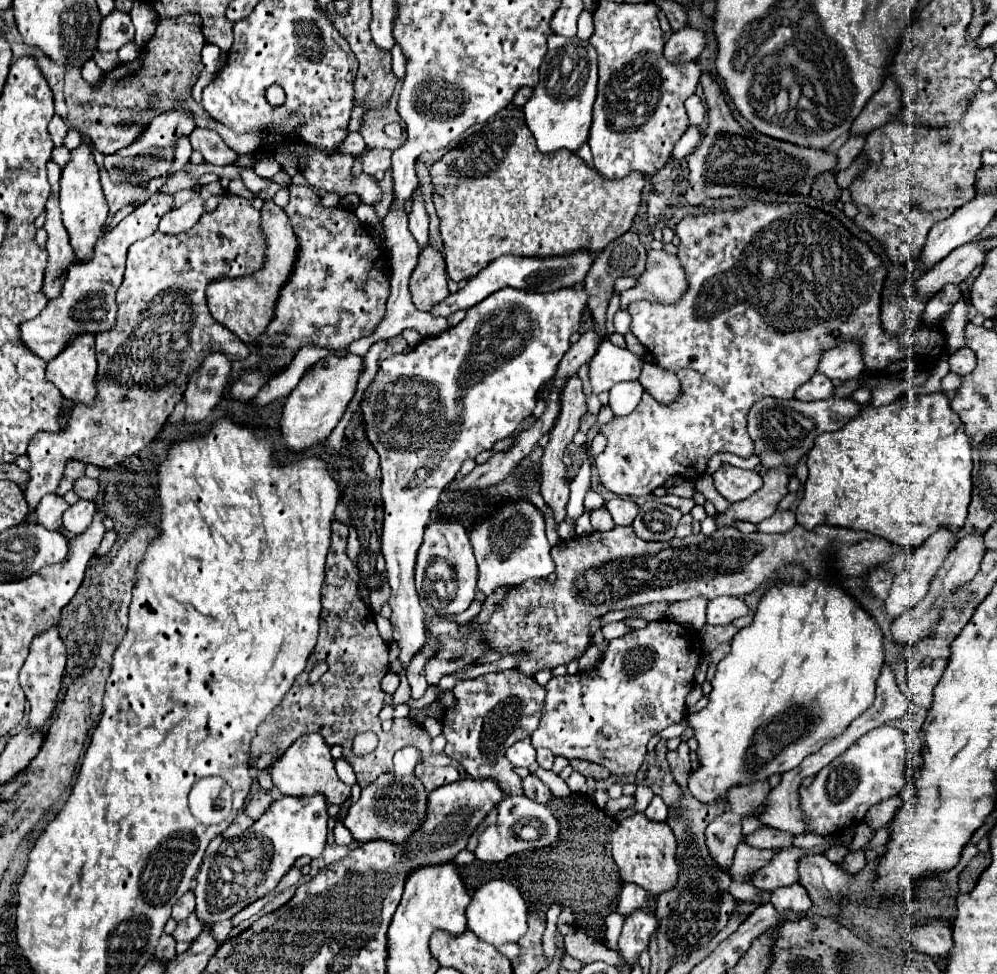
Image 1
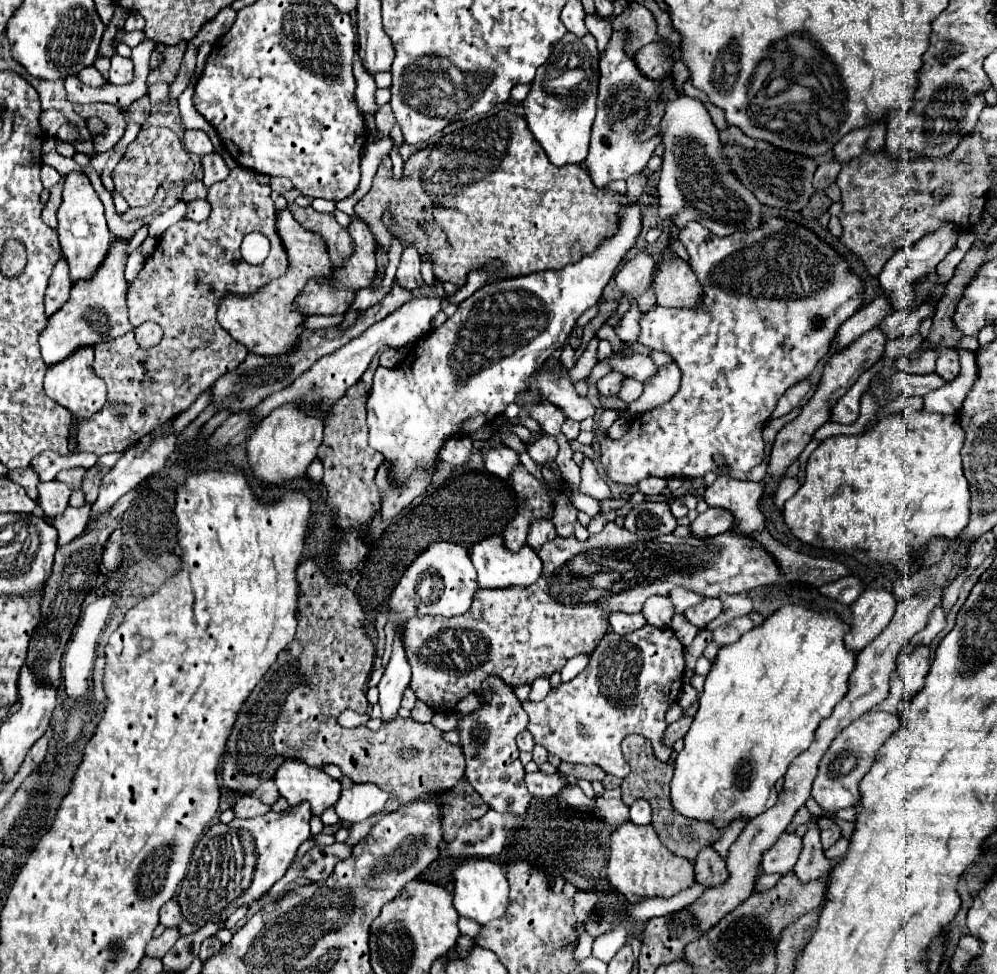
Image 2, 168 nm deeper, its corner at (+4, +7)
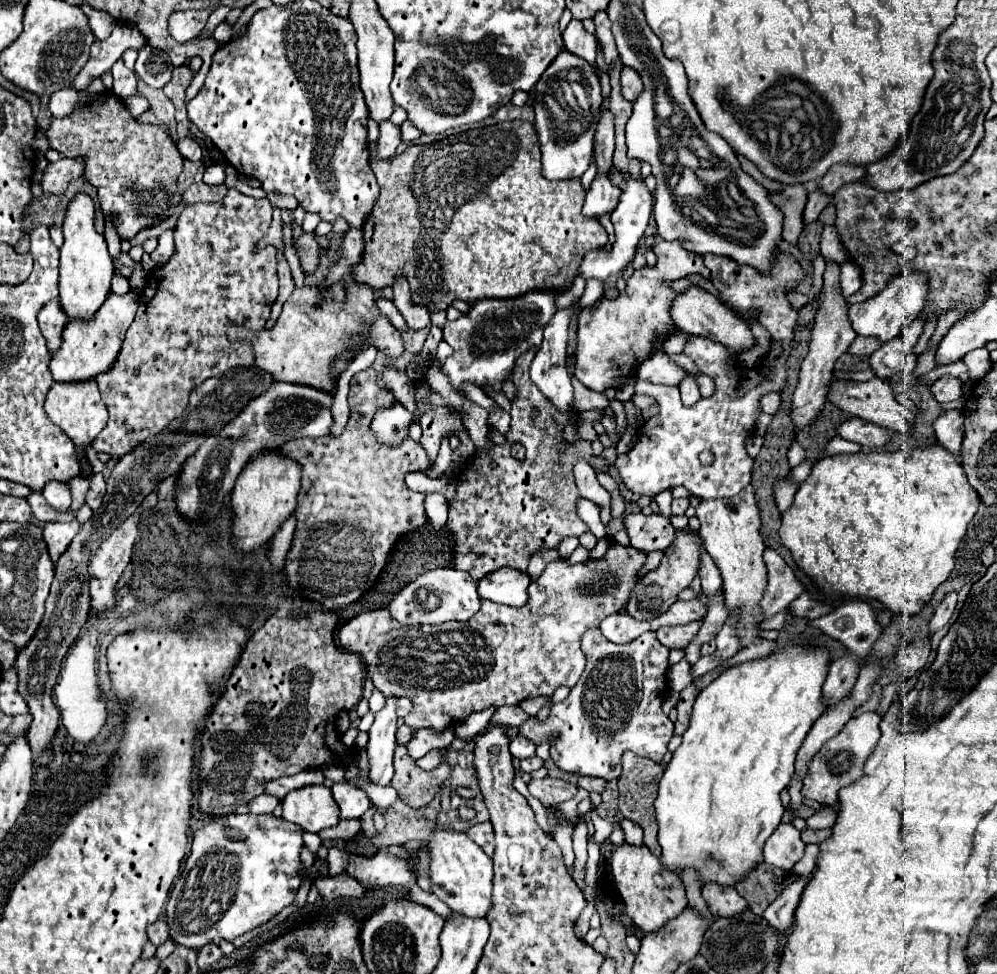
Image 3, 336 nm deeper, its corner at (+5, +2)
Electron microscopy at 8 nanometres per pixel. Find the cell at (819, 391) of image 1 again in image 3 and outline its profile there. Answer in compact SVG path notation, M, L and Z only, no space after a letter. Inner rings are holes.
M769 392L761 398L761 410L765 414L775 414L779 410L779 404L781 404L781 398L777 392Z

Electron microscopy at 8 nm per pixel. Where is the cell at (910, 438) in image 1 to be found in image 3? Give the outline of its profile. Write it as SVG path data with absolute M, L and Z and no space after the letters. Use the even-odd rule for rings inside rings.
M939 444L927 446L927 448L915 448L915 450L909 450L909 452L837 454L837 456L821 458L815 464L813 472L809 474L809 478L799 486L791 508L781 518L783 524L779 528L779 536L781 536L781 542L785 544L785 548L789 548L793 560L797 562L797 566L807 576L811 576L811 580L817 584L817 588L823 594L827 594L827 596L851 596L851 598L873 598L873 600L879 600L885 608L889 608L893 614L903 612L901 616L909 618L909 616L919 614L921 608L931 600L937 586L943 584L951 576L951 572L955 568L957 546L963 540L963 536L967 532L967 524L971 522L971 518L977 512L979 504L981 504L981 498L977 496L977 490L971 488L971 484L967 482L963 466L957 464L957 460Z

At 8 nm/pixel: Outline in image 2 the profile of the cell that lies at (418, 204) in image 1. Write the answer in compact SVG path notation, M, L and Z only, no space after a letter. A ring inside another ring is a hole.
M414 245L404 249L402 261L400 261L400 267L396 273L396 281L406 289L416 289L416 287L424 285L422 275L420 275L420 255Z

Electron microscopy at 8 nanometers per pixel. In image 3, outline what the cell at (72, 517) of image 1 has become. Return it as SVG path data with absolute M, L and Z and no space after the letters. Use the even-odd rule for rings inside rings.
M77 520L65 522L65 524L49 522L43 526L43 540L47 544L47 550L49 550L53 564L57 564L59 556L65 552L65 548L73 540L73 536L79 532L79 528L81 528L81 524Z

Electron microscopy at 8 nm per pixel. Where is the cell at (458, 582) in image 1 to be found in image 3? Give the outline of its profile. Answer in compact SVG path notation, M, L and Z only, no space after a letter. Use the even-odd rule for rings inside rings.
M451 566L433 568L419 576L415 582L407 584L389 604L391 616L405 626L421 626L421 624L443 624L443 622L465 622L479 612L481 596L477 594L477 582L467 572L455 570Z

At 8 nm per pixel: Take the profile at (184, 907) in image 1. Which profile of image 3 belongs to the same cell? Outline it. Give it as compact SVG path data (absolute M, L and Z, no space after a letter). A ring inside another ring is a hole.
M157 920L155 924L151 924L151 926L147 928L147 936L149 936L149 942L151 942L153 946L161 946L161 944L169 938L165 920Z

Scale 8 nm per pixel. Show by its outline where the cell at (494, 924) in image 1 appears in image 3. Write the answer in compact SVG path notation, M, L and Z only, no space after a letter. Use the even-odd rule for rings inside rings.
M435 828L429 836L425 850L429 852L429 882L431 892L441 898L453 912L465 916L487 916L491 908L491 880L493 862L491 858L463 832Z

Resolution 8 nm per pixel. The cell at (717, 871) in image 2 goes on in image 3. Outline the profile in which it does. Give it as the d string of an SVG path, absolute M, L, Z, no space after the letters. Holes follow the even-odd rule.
M707 884L703 888L703 898L711 910L711 914L715 918L733 918L739 916L741 912L747 910L745 900L737 894L735 888L725 888L725 886L717 886L717 884Z

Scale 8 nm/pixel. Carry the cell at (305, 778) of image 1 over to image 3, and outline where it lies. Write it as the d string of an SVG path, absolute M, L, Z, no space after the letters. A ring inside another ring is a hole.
M307 786L283 798L283 818L305 832L321 832L339 822L339 808L325 786Z

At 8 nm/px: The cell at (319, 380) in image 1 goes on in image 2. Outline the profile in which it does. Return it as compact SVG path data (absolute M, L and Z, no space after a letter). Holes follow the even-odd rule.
M290 401L276 407L268 417L264 417L248 441L248 461L254 469L254 475L262 481L282 483L306 473L308 465L316 457L316 451L322 443L324 423L318 415L308 415L302 401Z

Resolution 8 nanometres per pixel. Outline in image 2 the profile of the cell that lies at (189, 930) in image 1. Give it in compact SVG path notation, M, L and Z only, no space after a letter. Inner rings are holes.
M168 927L160 937L156 937L156 939L152 939L150 943L148 943L148 947L146 947L146 955L150 955L150 957L164 957L166 955L166 951L180 939L182 935L180 935L180 929L178 927Z

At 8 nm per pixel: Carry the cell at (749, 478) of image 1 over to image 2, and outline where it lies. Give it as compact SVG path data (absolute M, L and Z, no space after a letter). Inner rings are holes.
M718 475L718 479L706 489L704 501L710 507L730 509L736 517L736 531L754 537L754 531L764 529L764 515L758 507L762 497L762 485L752 481L740 481L728 475Z

